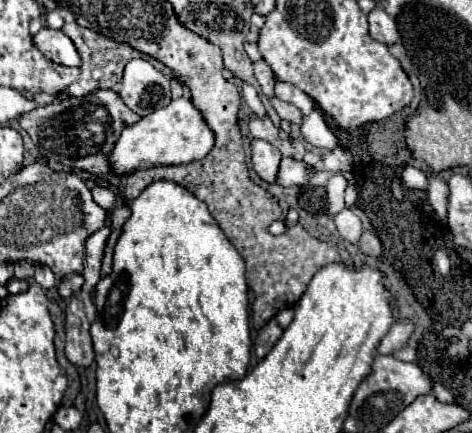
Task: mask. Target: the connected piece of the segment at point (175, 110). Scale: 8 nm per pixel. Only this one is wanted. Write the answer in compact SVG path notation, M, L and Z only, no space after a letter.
M180 96L172 100L166 108L160 108L154 114L144 116L140 122L124 128L118 138L118 144L110 154L110 164L114 174L120 176L152 166L186 164L202 160L212 150L214 140L216 136L206 124L202 112L194 106L194 102L188 96Z

